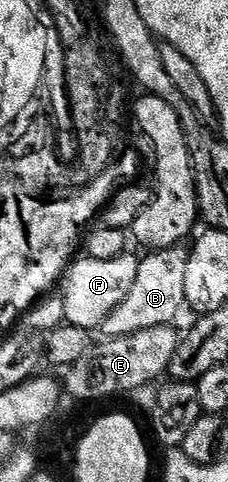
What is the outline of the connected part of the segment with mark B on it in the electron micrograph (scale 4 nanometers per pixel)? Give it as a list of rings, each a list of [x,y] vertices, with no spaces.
[[[185,245],[156,250],[145,255],[136,268],[136,281],[132,289],[112,312],[102,321],[100,334],[103,339],[123,338],[136,332],[144,332],[144,328],[171,325],[181,310],[186,306],[184,296],[184,279],[188,273],[189,249]]]

